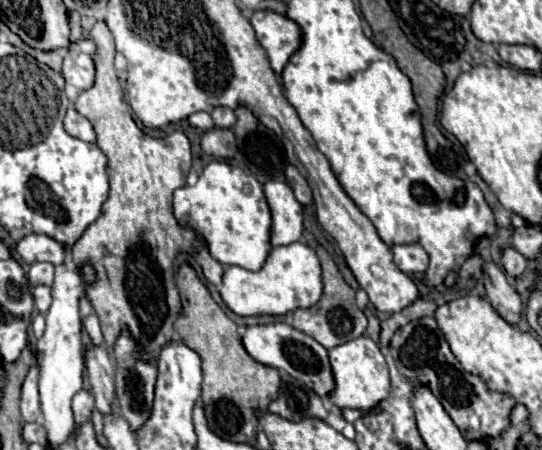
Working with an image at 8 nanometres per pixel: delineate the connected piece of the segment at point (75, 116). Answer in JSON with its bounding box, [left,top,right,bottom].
[64,105,96,143]

